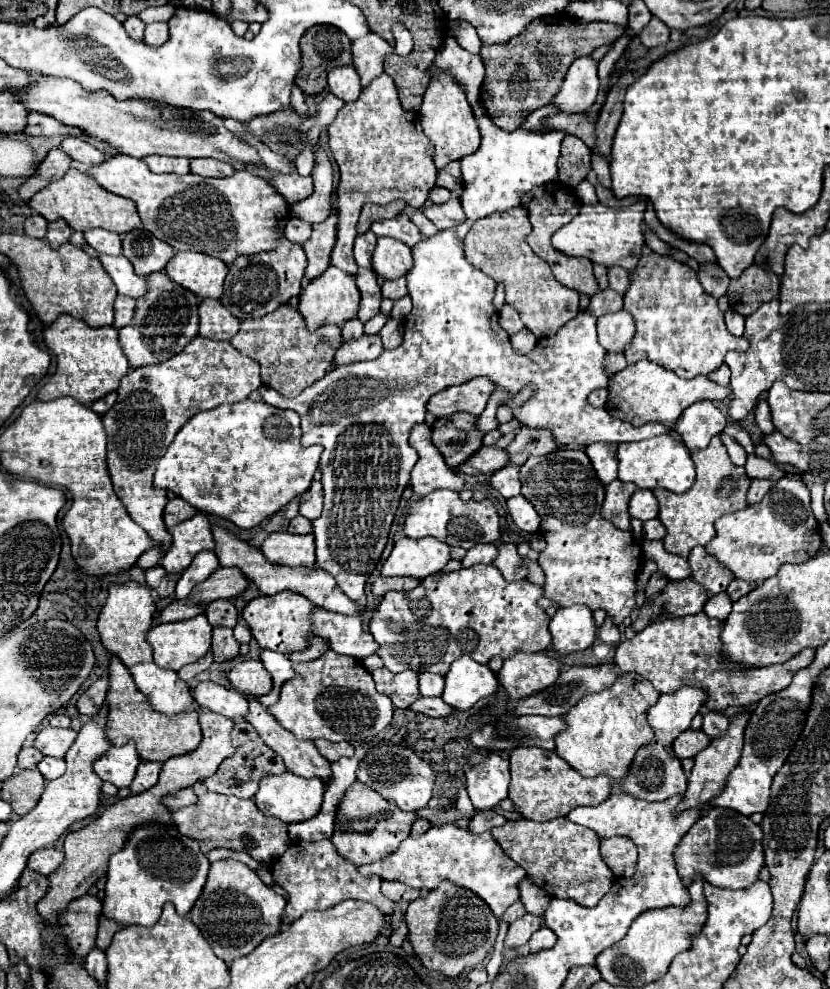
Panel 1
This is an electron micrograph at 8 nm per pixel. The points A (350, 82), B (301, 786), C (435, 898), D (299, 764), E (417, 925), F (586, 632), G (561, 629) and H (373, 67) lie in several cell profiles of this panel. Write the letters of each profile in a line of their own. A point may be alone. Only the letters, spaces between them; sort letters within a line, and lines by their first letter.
A
B
C E
D
F G
H

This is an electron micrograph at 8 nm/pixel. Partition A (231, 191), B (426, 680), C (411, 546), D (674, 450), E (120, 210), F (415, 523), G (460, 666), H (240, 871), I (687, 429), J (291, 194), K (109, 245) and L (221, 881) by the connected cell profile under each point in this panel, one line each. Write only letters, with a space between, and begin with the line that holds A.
A
B
C
D
E
F
G
H L
I
J
K

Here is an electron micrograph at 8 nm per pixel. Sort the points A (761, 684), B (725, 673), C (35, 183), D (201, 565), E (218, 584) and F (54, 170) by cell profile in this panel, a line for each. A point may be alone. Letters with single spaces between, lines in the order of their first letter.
A B
C F
D
E

